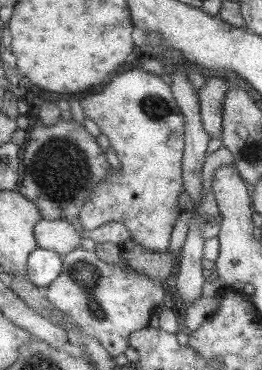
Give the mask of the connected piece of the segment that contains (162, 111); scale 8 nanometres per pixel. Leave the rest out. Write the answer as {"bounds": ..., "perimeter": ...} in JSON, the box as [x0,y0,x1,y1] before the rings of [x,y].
{"bounds":[80,67,185,252],"perimeter":[[[139,67],[115,76],[103,90],[81,100],[84,113],[99,132],[107,138],[115,151],[121,171],[110,169],[104,182],[90,192],[80,220],[87,231],[105,224],[121,223],[128,230],[130,240],[152,252],[167,252],[171,226],[177,218],[177,196],[183,192],[183,150],[185,120],[169,86]]]}

